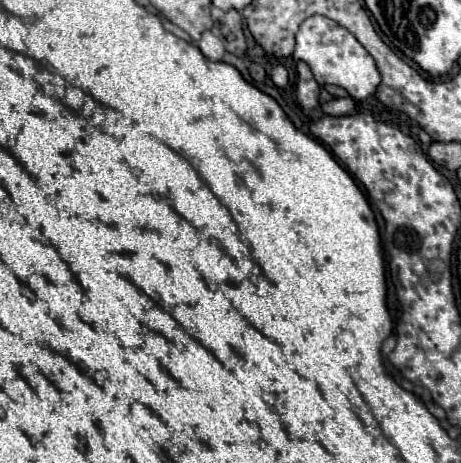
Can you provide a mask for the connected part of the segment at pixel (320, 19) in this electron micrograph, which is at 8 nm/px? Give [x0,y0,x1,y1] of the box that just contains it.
[295,16,381,100]

